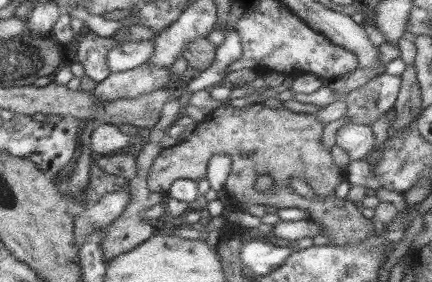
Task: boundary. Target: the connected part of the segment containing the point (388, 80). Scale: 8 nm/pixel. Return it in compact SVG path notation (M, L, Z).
M385 72L376 75L366 84L351 90L343 99L346 109L342 118L353 125L370 127L395 103L400 88L400 77Z

